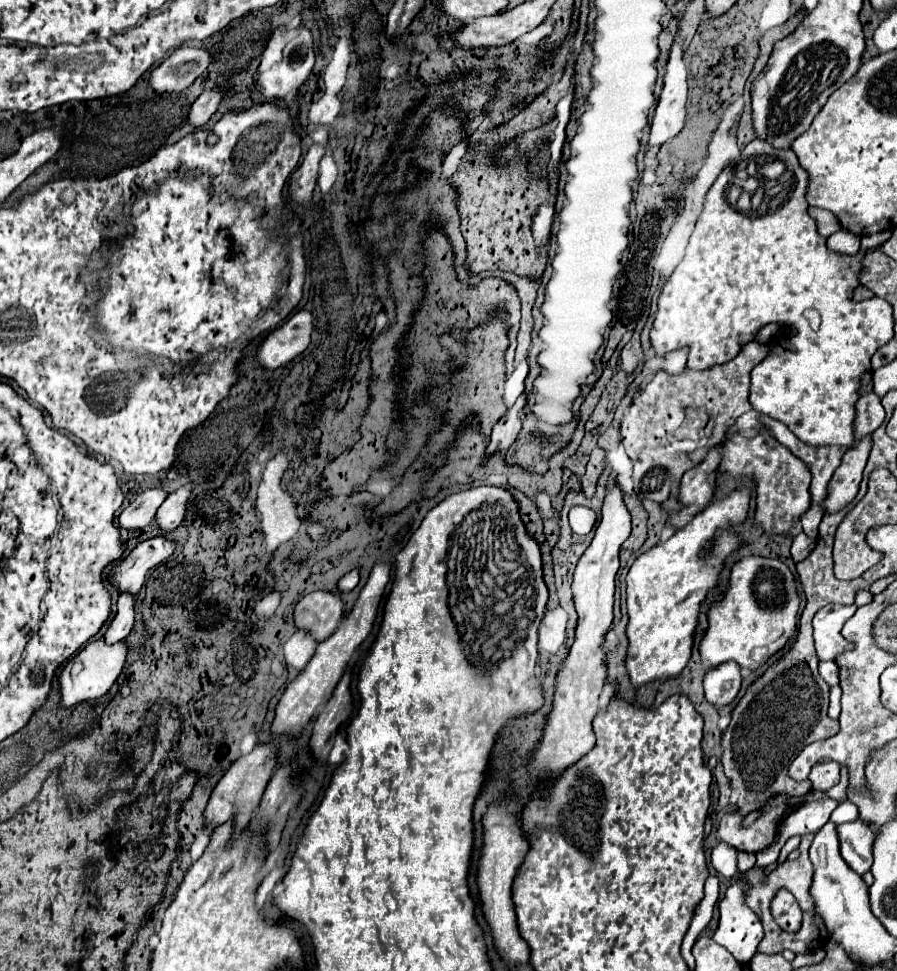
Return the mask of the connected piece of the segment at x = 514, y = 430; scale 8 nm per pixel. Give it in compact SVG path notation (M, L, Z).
M522 393L516 399L516 403L494 425L492 435L490 435L490 443L488 443L488 449L486 449L486 457L492 455L494 451L508 451L510 445L516 441L516 437L520 433L520 427L522 427L520 413L526 407L526 401L528 401L528 395Z

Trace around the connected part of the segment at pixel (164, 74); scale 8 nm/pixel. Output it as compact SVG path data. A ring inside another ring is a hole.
M178 47L164 63L150 71L148 83L156 93L180 93L194 83L198 75L206 71L210 53L206 49Z

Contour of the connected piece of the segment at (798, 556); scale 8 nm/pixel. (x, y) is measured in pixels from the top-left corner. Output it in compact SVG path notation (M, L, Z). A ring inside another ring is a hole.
M800 531L796 537L794 537L794 543L792 543L792 559L794 563L802 561L806 555L810 555L810 551L814 549L816 545L816 539L808 537L804 531Z

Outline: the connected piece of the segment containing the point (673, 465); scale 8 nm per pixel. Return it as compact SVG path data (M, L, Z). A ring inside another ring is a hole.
M748 343L732 361L714 365L706 371L684 369L680 375L656 373L654 379L634 395L634 401L620 425L621 444L628 457L634 461L634 491L640 499L652 499L656 503L666 501L670 495L678 493L678 481L686 469L696 467L708 453L708 443L698 447L684 447L680 439L674 437L676 429L686 419L686 409L704 409L708 413L708 423L712 425L712 445L722 441L722 435L734 425L734 421L752 409L748 401L750 393L750 371L758 365L766 353L768 345Z

